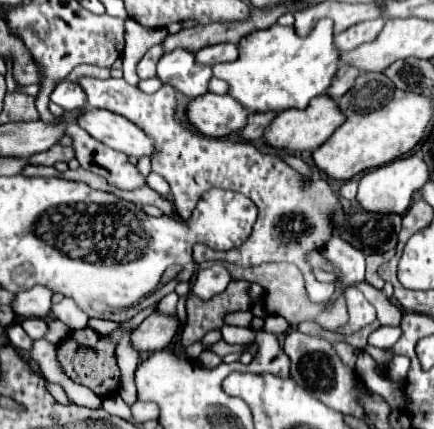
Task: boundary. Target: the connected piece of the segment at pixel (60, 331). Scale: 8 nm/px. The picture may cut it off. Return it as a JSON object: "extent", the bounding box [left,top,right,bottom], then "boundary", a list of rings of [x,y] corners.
{"extent":[44,319,70,341],"boundary":[[[50,319],[48,321],[48,333],[46,333],[46,337],[44,339],[48,339],[48,341],[62,341],[62,337],[66,337],[66,333],[68,333],[70,329],[62,323],[62,321],[58,321],[58,319]]]}

